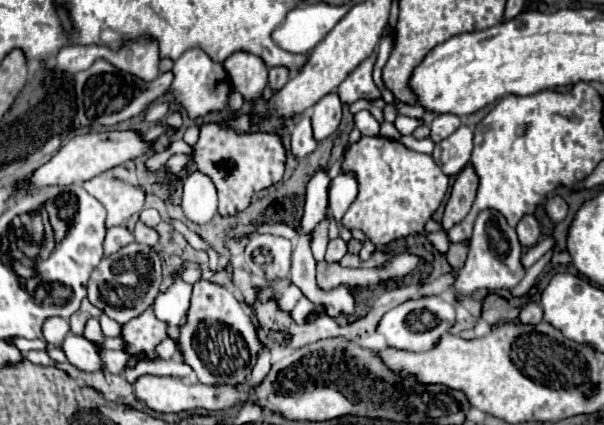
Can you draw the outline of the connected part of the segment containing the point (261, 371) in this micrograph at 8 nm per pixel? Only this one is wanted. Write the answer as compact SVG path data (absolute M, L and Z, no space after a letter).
M266 349L266 353L262 353L262 357L258 357L258 365L252 369L252 377L250 377L250 381L246 383L250 389L254 389L254 387L258 387L262 381L264 381L264 377L270 373L270 369L272 369L272 363L270 363L270 351Z

